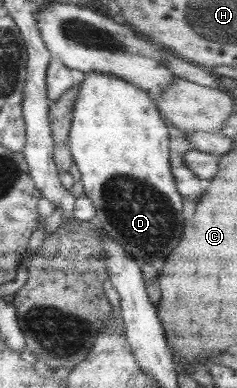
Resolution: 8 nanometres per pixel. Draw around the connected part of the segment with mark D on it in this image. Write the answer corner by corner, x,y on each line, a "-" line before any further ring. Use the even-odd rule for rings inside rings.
84,73
84,79
78,85
78,95
76,95
76,101
74,101
72,107
72,121
68,139
70,154
72,154
74,165
76,165
80,174
82,174
80,183
82,183
82,187
85,190
84,195
87,199
92,201
96,209
94,218
90,220
91,223
96,224
101,231
107,234
107,237
110,237
119,247
122,247
124,251
128,251
140,266
144,265
144,263
152,265
154,261
162,261
162,265
164,265
164,260
169,257
169,253
172,251
172,241
174,241
174,237
180,237
180,235
182,235
182,229
184,229
182,209
185,199
178,193
174,175
172,174
169,161
169,128
163,121
157,104
151,99
150,95
146,93
146,91
142,91
140,87
134,87
134,85
128,83
128,81
112,77
112,75
106,75
106,73

